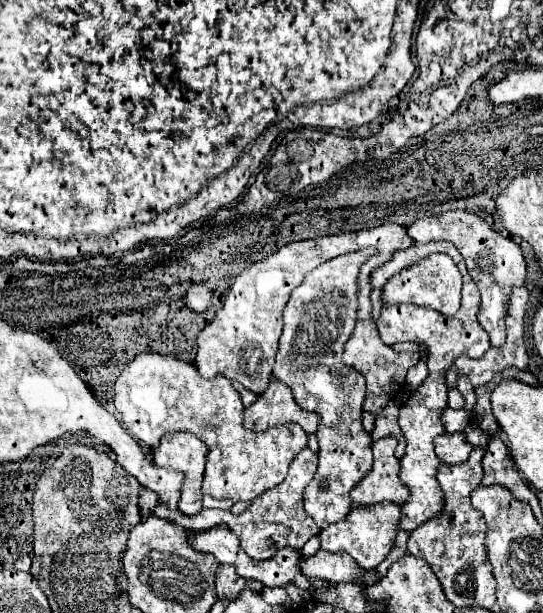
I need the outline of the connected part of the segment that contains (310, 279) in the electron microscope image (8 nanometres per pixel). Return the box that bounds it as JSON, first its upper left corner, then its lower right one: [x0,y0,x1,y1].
[273,249,373,529]

